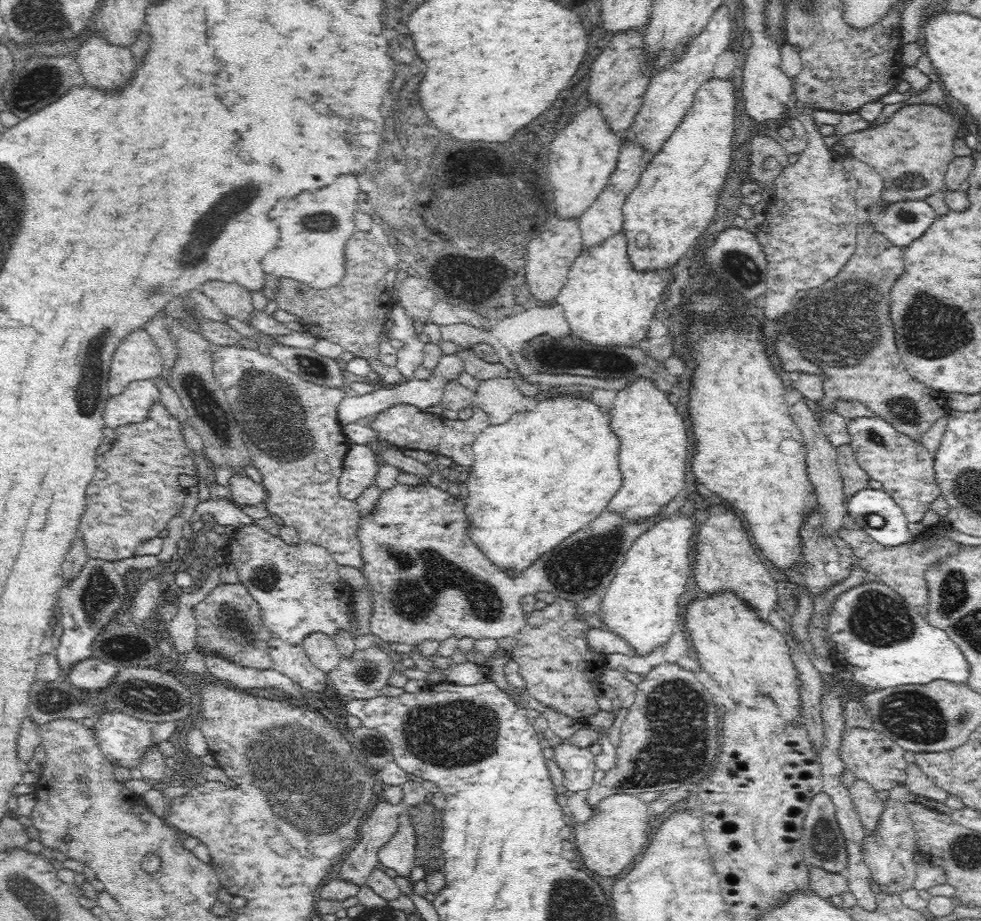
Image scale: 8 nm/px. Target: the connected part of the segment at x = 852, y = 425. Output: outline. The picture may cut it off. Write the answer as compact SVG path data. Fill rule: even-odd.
M877 415L847 419L846 428L850 434L849 445L853 448L859 467L866 471L871 479L882 483L883 491L898 503L909 523L920 522L930 504L941 493L935 479L934 455L922 446L921 441L912 440L898 432Z

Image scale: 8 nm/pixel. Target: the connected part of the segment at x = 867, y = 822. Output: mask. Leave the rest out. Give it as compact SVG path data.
M863 780L854 781L847 789L862 828L867 834L875 832L884 810L884 803L878 797L878 793Z

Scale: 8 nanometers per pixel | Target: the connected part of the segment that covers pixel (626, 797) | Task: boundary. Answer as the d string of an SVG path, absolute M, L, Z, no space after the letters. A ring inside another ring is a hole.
M614 793L602 797L594 809L595 814L590 819L574 828L571 838L575 851L580 856L580 862L584 862L589 870L598 872L600 876L618 874L628 864L632 864L648 844L648 821L652 818L650 807L635 794Z

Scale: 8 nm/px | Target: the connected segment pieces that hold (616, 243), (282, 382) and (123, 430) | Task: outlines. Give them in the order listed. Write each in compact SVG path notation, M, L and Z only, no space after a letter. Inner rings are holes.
M620 230L620 232L612 234L612 236L608 236L606 240L602 240L600 244L583 246L582 250L575 256L575 259L569 266L565 283L559 288L558 295L556 296L554 303L560 304L563 307L564 314L572 327L571 332L574 333L574 335L578 335L578 337L582 337L584 341L598 345L624 345L624 347L626 345L632 345L632 347L636 347L640 342L642 342L642 340L644 340L644 338L650 337L654 334L650 332L648 328L650 323L649 320L654 316L656 306L661 303L661 295L663 294L664 286L666 286L664 278L666 278L666 275L660 269L644 269L641 271L639 268L634 268L634 266L632 266L630 256L628 256L628 252L626 252L626 236L624 236L624 232Z
M223 346L212 352L211 359L216 380L230 403L233 419L247 443L251 464L257 468L262 486L268 492L265 501L267 510L279 516L284 526L294 528L299 541L325 547L336 564L362 571L364 557L359 543L361 515L356 502L344 499L337 485L338 472L342 470L349 445L337 415L339 402L346 392L303 380L286 370L274 357L249 347Z
M161 403L149 410L147 419L139 423L120 425L115 428L116 440L108 452L95 456L95 471L85 486L85 507L79 516L77 534L82 536L89 558L117 561L132 557L132 551L142 542L150 540L165 529L168 519L173 518L184 506L186 485L180 486L178 476L196 476L194 453L186 445L182 425Z

